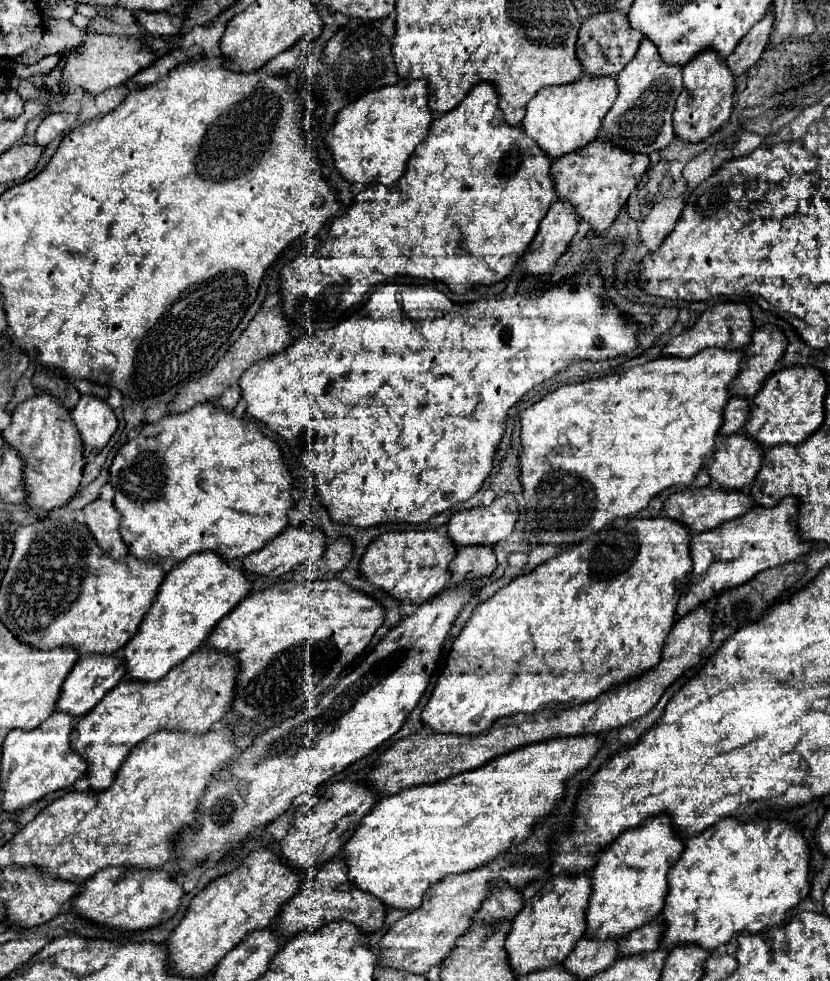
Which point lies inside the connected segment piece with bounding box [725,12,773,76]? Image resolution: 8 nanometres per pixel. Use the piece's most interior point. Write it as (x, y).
(749, 50)

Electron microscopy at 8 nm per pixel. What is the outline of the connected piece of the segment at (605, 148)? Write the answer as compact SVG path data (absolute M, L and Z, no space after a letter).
M597 138L591 144L587 144L587 148L581 148L579 152L571 152L555 160L549 172L555 184L557 200L571 204L577 216L589 222L591 232L595 236L601 236L613 224L619 210L625 206L629 194L641 182L641 176L647 172L647 168L649 168L647 156L633 156Z

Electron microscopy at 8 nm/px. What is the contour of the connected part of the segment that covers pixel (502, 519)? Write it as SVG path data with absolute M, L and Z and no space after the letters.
M511 494L499 496L489 508L471 508L451 516L447 536L455 546L495 546L505 540L517 522L517 502Z

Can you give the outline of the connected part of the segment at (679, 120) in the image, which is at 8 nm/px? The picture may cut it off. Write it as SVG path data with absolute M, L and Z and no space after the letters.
M707 50L689 60L683 68L683 92L677 98L675 112L673 112L673 130L675 138L691 144L703 142L707 136L717 132L731 116L733 102L735 102L735 90L733 90L731 72L723 68L723 60Z

